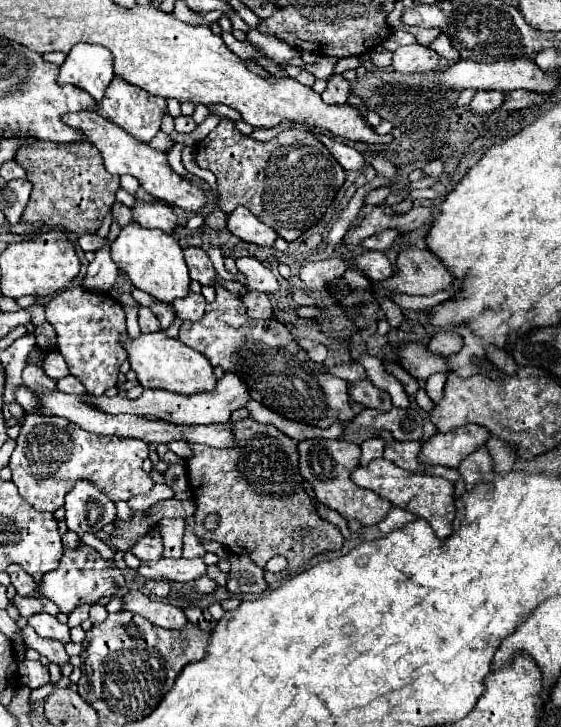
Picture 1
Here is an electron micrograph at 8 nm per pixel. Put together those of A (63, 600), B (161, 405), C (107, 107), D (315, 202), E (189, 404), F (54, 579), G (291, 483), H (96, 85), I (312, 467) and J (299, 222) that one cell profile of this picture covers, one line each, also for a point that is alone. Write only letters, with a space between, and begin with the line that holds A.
A F
B E
C
D J
G
H
I

